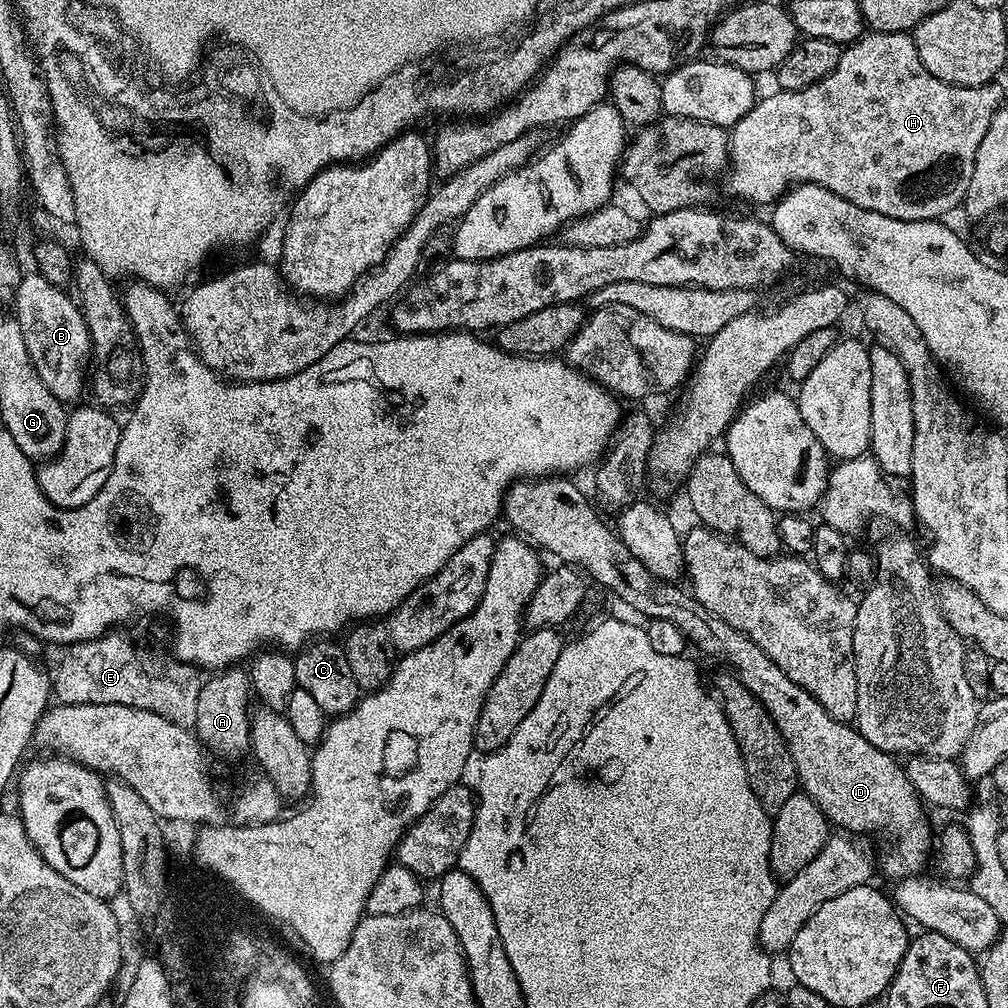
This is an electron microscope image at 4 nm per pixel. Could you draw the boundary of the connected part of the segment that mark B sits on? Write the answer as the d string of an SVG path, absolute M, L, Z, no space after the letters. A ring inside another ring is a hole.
M37 271L29 272L29 276L28 273L21 275L20 284L16 288L14 319L16 319L22 330L22 342L26 342L26 350L30 354L30 362L34 366L38 378L42 378L42 382L46 382L46 390L50 390L50 394L54 394L54 398L58 398L65 406L72 406L77 403L75 400L83 392L86 392L84 363L87 362L88 356L90 357L92 352L92 339L84 321L84 315L80 312L79 303L65 289L48 282Z

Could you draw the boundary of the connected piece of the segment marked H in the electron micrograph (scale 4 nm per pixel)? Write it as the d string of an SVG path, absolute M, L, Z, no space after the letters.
M869 31L867 34L855 40L853 44L847 45L841 51L838 58L838 66L834 66L834 70L830 74L826 74L826 78L819 80L814 86L806 86L806 90L794 90L793 92L785 92L776 90L773 96L757 99L756 105L753 106L747 114L742 117L737 124L733 124L730 129L730 167L727 169L726 177L728 176L728 188L736 196L741 196L744 200L753 200L756 204L768 204L767 206L775 205L776 201L788 191L789 188L798 184L817 184L826 190L830 190L834 194L838 194L838 198L846 198L846 202L854 202L854 206L862 206L862 210L874 210L878 214L886 214L890 218L902 218L903 220L940 220L944 218L947 212L952 212L961 207L964 202L964 195L968 192L970 186L970 178L974 174L974 162L978 154L978 146L982 146L982 138L986 138L986 130L990 130L990 118L1002 106L1000 100L999 83L984 84L981 88L963 88L957 84L947 84L938 78L934 78L934 74L930 74L930 70L926 70L926 66L922 66L922 58L918 58L918 50L913 42L911 35L908 32L874 32Z

